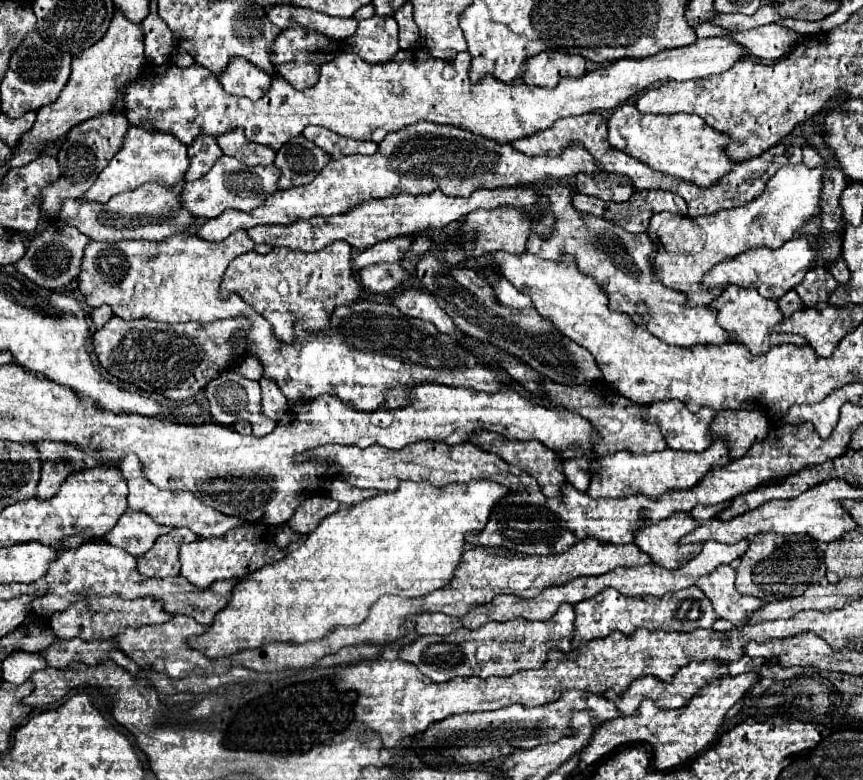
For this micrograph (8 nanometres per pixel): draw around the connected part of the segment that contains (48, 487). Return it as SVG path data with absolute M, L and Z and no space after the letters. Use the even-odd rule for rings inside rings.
M47 461L47 465L41 467L41 481L37 487L37 499L53 497L69 473L73 473L69 461L59 461L59 465L55 465L55 461Z

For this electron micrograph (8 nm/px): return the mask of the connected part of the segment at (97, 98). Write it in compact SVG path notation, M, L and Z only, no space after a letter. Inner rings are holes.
M119 11L115 13L107 33L103 39L99 39L93 47L85 49L81 55L73 59L71 65L71 79L67 81L65 89L61 91L59 99L51 105L45 105L37 111L37 121L31 133L25 133L19 147L13 149L13 157L9 159L9 167L23 167L29 161L33 161L39 153L39 149L53 145L59 137L63 137L73 125L79 125L81 121L87 121L91 117L97 117L101 113L107 113L119 93L119 87L127 81L137 79L145 65L143 55L143 31L139 25L133 25L129 19L125 19Z

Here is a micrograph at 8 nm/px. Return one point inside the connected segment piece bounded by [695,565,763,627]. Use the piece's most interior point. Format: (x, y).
(719, 587)

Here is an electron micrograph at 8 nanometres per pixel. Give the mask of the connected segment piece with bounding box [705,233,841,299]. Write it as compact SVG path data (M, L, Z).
M837 233L833 235L819 235L817 247L809 247L805 237L797 237L791 241L785 241L779 249L751 249L731 261L723 261L715 265L705 275L707 287L721 287L727 283L735 283L741 287L755 287L763 297L767 299L779 299L787 291L791 291L795 285L799 285L809 269L813 269L817 263L831 263L841 253L841 237Z

